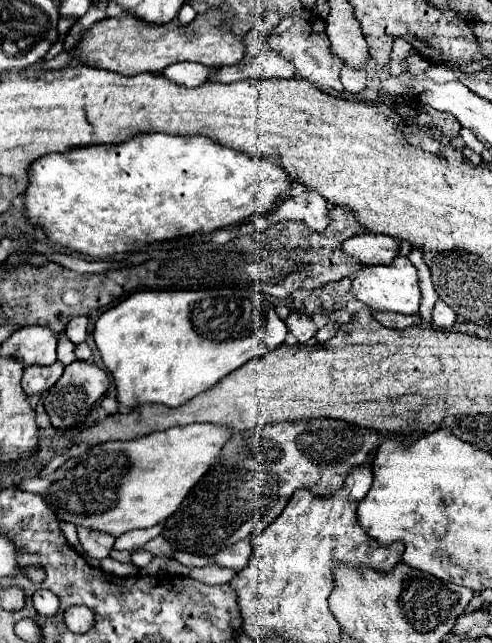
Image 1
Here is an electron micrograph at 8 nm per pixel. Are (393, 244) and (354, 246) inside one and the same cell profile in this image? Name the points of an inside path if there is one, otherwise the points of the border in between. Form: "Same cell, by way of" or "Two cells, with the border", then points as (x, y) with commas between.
Same cell, by way of (374, 244)

